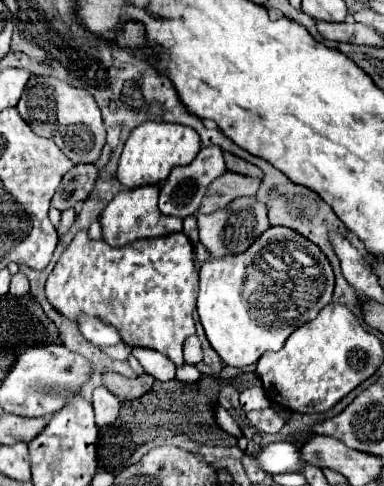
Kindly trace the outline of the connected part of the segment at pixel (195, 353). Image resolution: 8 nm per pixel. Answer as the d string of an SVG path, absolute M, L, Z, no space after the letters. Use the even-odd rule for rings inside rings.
M196 334L184 342L184 362L188 364L202 362L202 348L200 348L200 340Z

